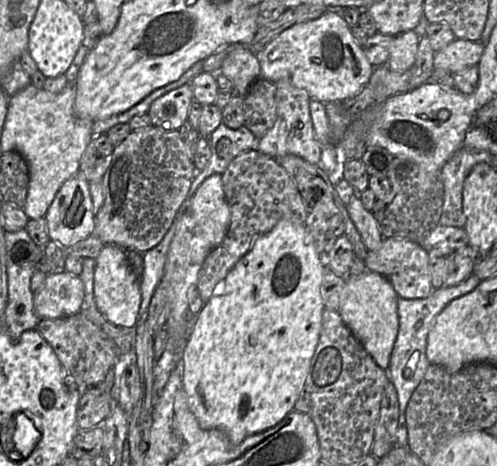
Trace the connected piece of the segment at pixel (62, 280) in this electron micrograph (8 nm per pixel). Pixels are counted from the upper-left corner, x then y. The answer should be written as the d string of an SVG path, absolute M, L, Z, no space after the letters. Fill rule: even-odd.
M66 271L47 274L39 292L33 293L33 309L37 317L57 319L80 312L84 284L78 275Z

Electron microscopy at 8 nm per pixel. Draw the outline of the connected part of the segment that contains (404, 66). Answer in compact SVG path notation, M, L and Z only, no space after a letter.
M414 30L396 35L391 44L387 68L394 72L408 71L416 60L420 37Z

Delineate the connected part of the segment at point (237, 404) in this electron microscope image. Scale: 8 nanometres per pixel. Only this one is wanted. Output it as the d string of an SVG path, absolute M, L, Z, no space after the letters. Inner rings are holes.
M282 219L269 232L254 241L250 250L235 264L209 300L204 303L201 311L193 319L193 328L182 356L183 388L187 395L189 408L203 429L222 430L231 443L240 444L249 436L273 428L290 412L294 411L294 405L308 375L322 328L322 314L325 309L321 296L324 260L325 257L321 257L316 252L305 224L296 224Z

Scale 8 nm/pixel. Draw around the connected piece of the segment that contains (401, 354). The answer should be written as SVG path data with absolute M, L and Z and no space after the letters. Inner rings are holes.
M471 274L468 279L459 285L434 290L424 299L403 299L399 297L397 304L399 328L387 369L389 379L397 391L399 403L396 446L408 446L406 407L414 390L420 384L426 370L431 365L426 356L426 345L428 333L433 327L436 317L452 300L472 292L480 282L481 280L476 275Z

